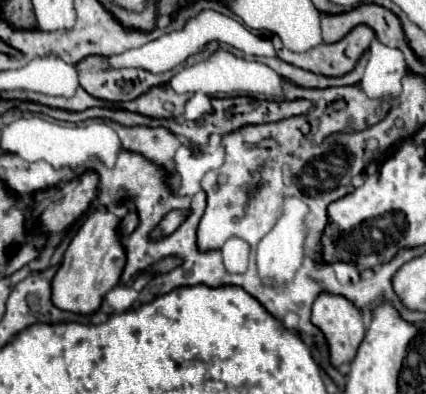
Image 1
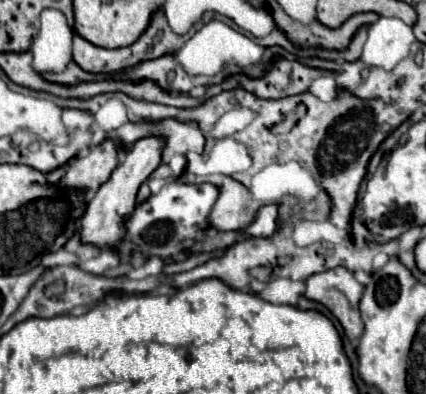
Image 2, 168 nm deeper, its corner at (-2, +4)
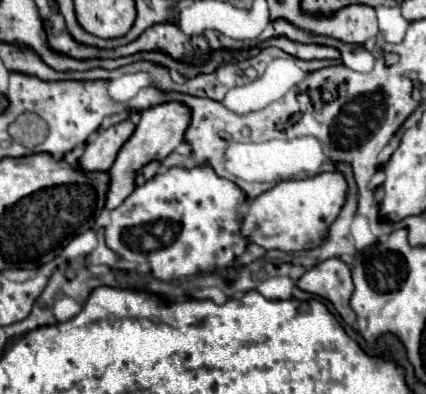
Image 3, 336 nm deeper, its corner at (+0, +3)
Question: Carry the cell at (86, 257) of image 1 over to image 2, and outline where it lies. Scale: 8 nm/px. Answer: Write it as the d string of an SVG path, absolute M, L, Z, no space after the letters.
M146 136L140 138L138 142L134 142L124 154L120 164L114 168L112 176L108 182L104 182L98 192L94 194L94 198L88 202L86 208L86 216L82 218L82 242L90 242L98 248L112 248L120 242L120 238L124 236L124 228L122 228L122 220L136 208L136 192L140 188L140 184L160 166L162 162L162 150L164 150L164 138L160 136Z

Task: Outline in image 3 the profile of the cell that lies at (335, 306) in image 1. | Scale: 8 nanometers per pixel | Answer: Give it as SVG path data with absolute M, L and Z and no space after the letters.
M326 259L306 271L298 283L302 291L308 291L312 295L318 295L322 299L328 299L338 315L344 319L346 325L356 323L356 313L350 307L350 295L352 295L352 273L350 267L340 259Z

